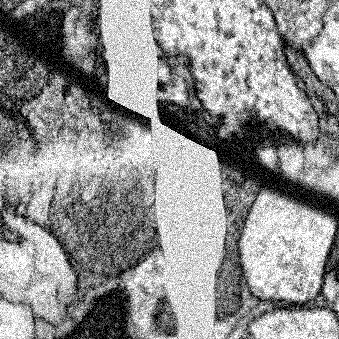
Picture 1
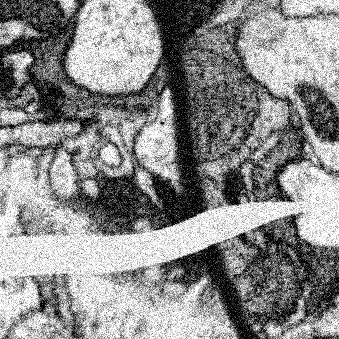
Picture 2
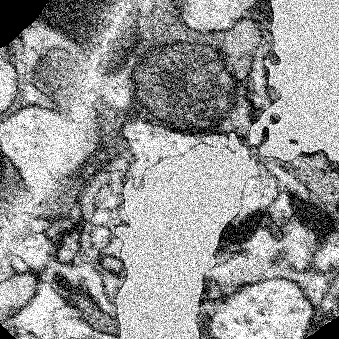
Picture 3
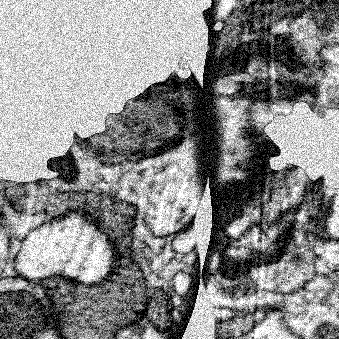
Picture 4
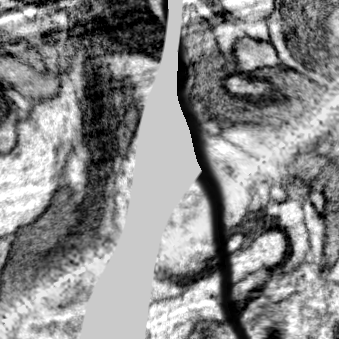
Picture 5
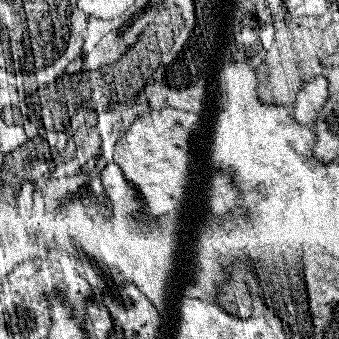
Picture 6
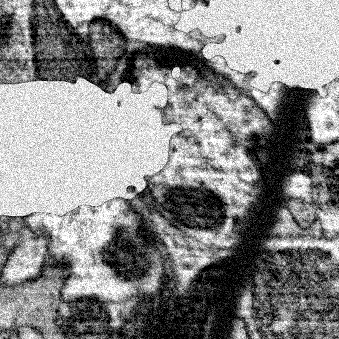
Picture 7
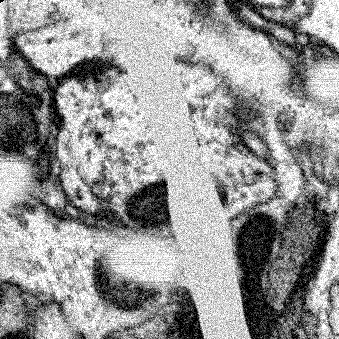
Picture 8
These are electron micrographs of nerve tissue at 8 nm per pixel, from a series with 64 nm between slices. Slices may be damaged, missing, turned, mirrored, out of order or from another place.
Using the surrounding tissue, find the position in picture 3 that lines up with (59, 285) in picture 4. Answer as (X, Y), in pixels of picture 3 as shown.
(19, 176)

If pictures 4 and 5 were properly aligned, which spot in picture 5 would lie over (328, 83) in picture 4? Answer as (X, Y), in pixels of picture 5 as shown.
(63, 322)

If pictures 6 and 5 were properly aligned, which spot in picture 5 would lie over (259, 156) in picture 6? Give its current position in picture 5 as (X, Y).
(58, 142)

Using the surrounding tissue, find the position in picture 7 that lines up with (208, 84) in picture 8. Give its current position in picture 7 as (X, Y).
(252, 114)

